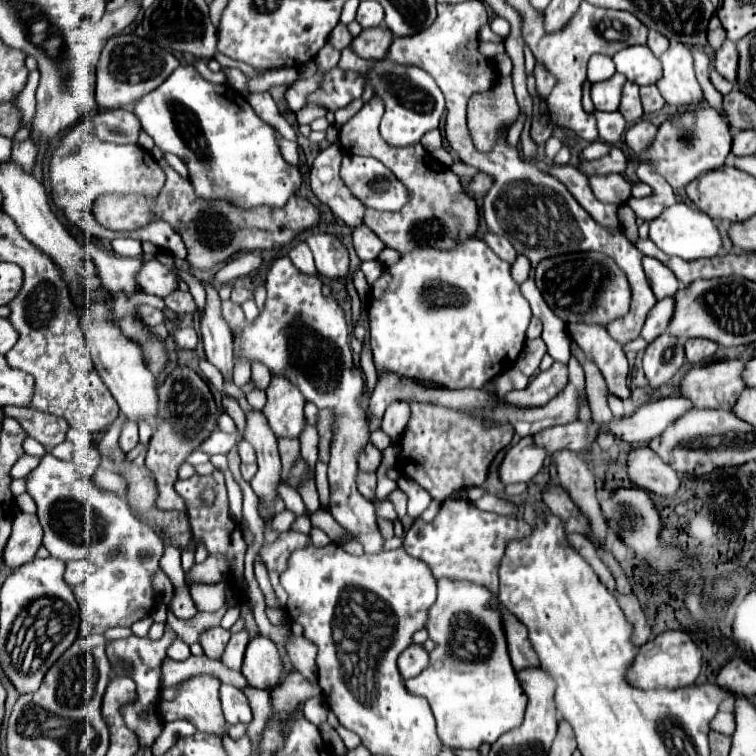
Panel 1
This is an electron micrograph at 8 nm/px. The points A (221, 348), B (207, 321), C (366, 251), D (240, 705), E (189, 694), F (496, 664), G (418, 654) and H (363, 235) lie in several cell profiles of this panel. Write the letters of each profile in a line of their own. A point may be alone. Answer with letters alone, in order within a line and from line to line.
A B
C H
D
E
F
G

